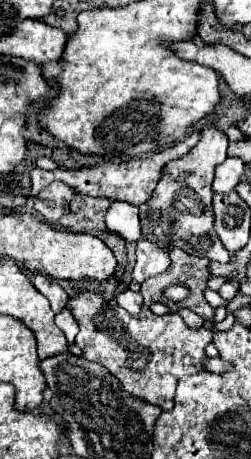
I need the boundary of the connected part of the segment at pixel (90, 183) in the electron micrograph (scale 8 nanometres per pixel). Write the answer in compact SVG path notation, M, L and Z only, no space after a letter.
M193 132L189 134L185 140L175 142L171 148L165 148L157 154L151 156L141 156L141 158L131 158L127 162L101 162L101 164L91 164L91 166L81 166L77 170L53 170L53 172L45 172L41 168L33 168L31 170L31 196L37 196L39 190L43 190L45 186L49 186L53 180L61 180L65 184L69 184L73 190L77 190L77 194L87 194L87 196L95 196L95 198L113 198L113 200L123 200L129 202L133 206L139 206L143 202L147 202L153 194L153 188L157 186L159 178L161 178L161 170L165 168L165 164L169 160L181 158L185 156L201 138L201 132Z

